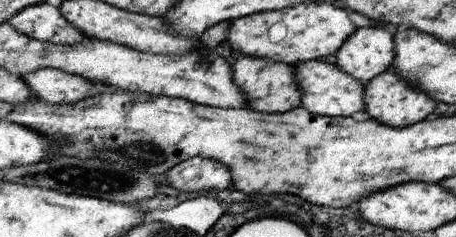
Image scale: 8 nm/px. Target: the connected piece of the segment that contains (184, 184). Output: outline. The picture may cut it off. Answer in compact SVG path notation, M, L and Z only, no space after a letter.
M192 157L190 161L182 161L182 165L174 165L160 179L174 187L180 193L198 193L198 191L216 191L226 189L230 185L230 173L226 165L218 161L210 161L204 157Z

